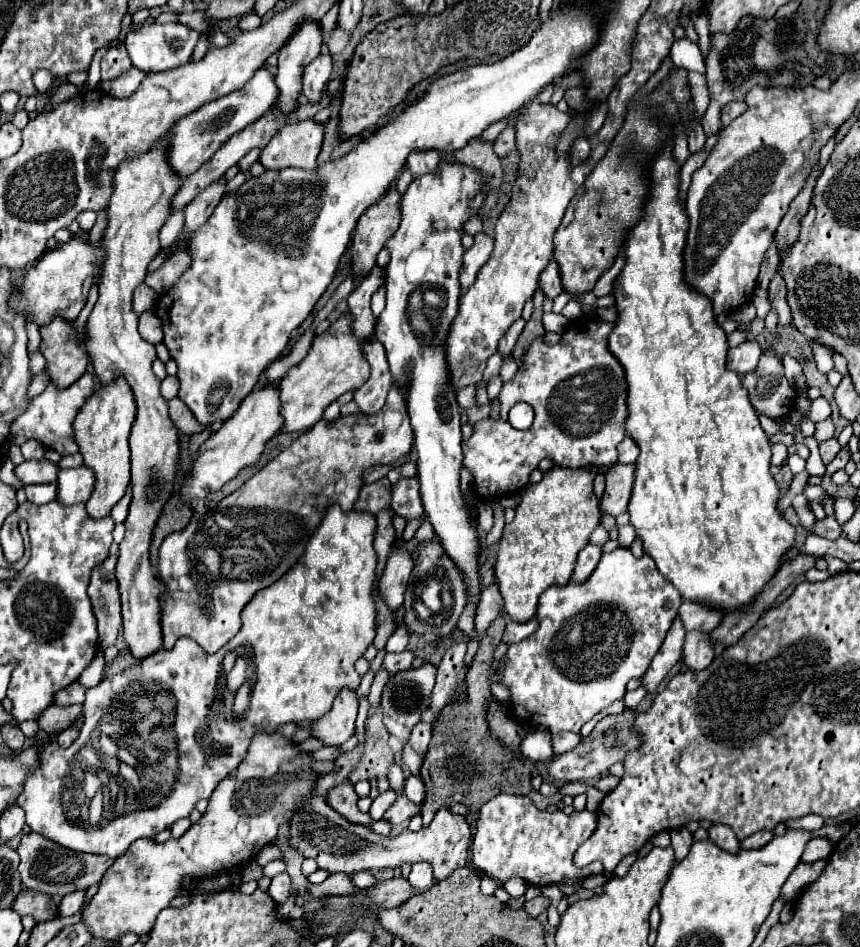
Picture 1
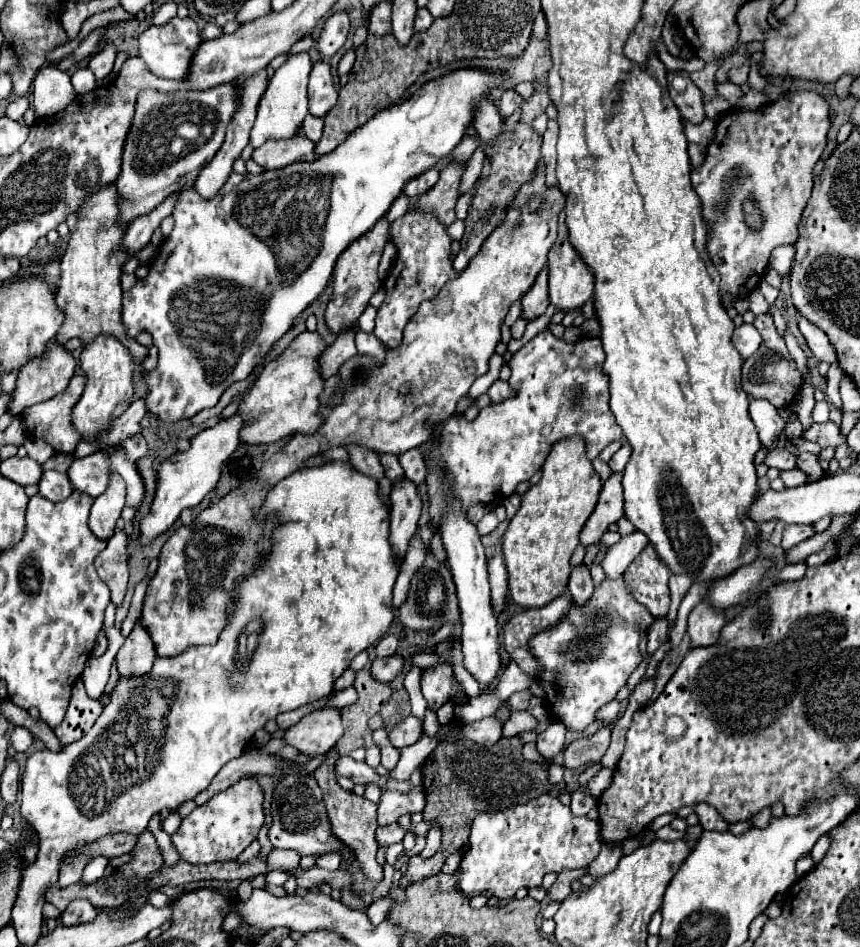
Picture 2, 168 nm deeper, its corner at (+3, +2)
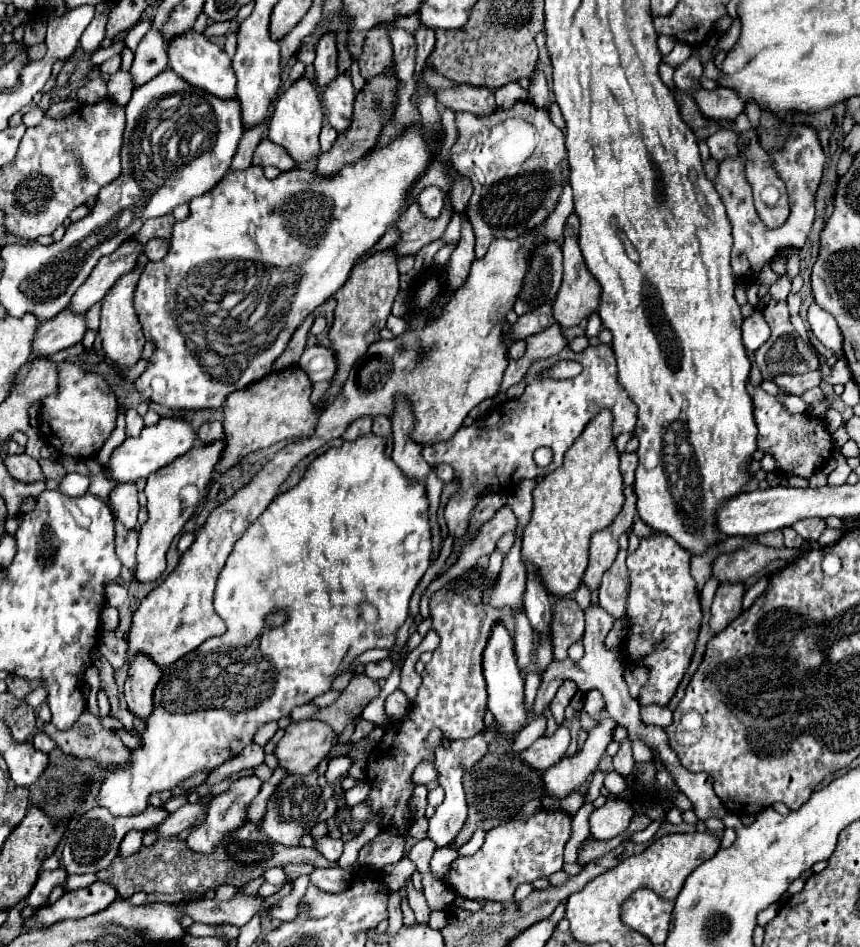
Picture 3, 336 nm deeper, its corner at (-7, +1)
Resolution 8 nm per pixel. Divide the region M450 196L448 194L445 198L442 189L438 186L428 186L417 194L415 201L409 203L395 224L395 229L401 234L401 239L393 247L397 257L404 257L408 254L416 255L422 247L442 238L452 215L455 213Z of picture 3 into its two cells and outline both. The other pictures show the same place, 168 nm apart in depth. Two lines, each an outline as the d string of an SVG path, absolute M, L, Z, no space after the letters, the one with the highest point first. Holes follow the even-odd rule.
M435 185L424 188L416 197L421 213L424 213L424 217L431 219L440 216L440 211L444 206L444 199L445 197L442 193L442 189Z
M448 194L444 199L440 216L433 219L424 217L416 200L409 203L395 224L395 229L401 234L401 239L393 247L397 257L416 255L422 247L442 238L455 213L450 196Z

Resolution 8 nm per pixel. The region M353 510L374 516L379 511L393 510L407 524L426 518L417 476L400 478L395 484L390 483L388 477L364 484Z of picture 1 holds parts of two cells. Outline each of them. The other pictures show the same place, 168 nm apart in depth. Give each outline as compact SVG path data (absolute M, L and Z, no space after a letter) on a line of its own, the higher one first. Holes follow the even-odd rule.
M417 476L410 479L400 478L398 483L392 484L391 494L390 510L405 519L407 524L426 518Z
M383 477L361 488L353 510L376 516L379 511L390 510L392 483Z

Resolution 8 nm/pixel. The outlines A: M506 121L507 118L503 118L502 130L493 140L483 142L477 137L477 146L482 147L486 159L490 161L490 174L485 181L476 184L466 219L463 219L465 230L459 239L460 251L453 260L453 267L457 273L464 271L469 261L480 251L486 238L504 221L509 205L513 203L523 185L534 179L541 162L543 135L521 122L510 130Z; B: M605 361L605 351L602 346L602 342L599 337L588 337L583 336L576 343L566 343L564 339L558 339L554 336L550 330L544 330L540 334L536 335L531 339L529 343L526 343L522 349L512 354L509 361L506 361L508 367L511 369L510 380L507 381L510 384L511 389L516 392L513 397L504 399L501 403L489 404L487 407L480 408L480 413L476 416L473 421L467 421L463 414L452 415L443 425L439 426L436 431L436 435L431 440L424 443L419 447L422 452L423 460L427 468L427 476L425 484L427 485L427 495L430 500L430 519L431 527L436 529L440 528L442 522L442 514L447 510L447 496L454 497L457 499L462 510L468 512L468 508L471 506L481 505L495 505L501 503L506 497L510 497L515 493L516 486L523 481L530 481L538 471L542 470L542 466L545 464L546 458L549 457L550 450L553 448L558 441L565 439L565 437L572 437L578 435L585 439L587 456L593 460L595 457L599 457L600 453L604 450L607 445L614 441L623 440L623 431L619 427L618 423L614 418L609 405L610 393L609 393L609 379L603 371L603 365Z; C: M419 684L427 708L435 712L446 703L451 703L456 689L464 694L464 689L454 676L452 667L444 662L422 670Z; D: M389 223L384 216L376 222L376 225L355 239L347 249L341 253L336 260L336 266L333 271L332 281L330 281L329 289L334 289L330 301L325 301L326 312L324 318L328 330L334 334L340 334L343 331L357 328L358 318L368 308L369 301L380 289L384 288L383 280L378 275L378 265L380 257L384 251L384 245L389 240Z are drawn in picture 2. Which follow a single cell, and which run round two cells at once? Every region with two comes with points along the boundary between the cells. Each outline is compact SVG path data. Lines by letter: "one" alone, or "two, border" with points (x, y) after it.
A: one
B: one
C: one
D: one

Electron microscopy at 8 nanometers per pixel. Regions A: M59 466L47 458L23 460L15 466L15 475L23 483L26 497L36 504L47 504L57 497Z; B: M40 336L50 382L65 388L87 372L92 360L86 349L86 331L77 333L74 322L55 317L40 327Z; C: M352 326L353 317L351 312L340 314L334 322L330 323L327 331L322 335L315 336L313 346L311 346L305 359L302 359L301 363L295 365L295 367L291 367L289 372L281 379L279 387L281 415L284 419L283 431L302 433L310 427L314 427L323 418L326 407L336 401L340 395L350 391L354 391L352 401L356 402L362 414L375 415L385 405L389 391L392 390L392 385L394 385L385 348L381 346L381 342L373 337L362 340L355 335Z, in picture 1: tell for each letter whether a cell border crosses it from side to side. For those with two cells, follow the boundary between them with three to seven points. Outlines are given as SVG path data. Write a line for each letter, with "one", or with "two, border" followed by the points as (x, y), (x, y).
A: two, border (55, 483), (35, 483), (23, 486)
B: one
C: two, border (364, 340), (361, 344), (362, 353), (370, 366), (370, 371), (368, 378), (354, 391)

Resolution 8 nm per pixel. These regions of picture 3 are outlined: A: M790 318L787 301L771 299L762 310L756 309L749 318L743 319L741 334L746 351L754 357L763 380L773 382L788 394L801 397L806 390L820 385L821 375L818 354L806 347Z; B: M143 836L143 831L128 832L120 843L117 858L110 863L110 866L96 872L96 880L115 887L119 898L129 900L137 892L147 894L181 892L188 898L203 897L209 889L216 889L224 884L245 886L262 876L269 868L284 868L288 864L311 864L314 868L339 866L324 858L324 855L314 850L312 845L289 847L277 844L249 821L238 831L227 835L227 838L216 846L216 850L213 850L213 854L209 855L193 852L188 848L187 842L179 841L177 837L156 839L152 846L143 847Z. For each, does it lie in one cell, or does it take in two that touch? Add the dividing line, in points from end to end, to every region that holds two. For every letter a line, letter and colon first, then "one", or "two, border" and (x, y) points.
A: two, border (761, 310), (760, 312), (769, 328), (770, 334), (754, 352), (753, 356)
B: two, border (142, 847), (135, 853), (117, 857)

